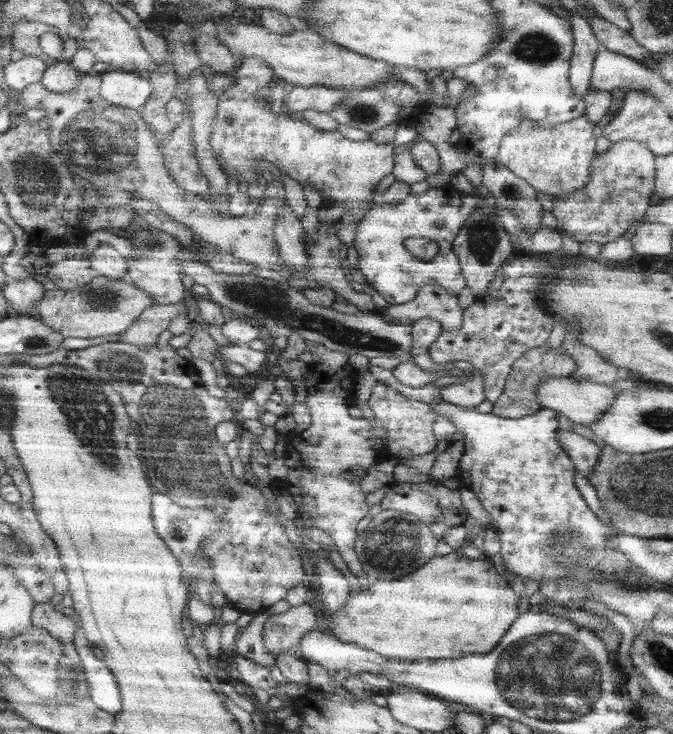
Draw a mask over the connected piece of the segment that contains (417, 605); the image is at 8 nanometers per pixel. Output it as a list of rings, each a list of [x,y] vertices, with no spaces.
[[[458,549],[446,556],[432,557],[424,564],[424,568],[406,576],[404,580],[394,580],[394,582],[378,580],[376,584],[372,584],[372,588],[360,594],[354,593],[347,607],[332,614],[329,620],[332,634],[340,637],[340,640],[351,641],[364,648],[376,650],[388,658],[398,658],[398,660],[462,658],[468,654],[490,652],[518,618],[523,609],[522,602],[509,582],[496,571],[488,556],[469,559],[463,555],[462,549]]]

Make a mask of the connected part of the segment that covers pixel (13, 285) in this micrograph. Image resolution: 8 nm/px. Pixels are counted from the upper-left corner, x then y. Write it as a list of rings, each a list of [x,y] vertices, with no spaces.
[[[31,276],[22,280],[9,279],[3,291],[12,306],[11,315],[34,315],[35,317],[39,316],[37,302],[47,293],[44,283],[38,282]]]

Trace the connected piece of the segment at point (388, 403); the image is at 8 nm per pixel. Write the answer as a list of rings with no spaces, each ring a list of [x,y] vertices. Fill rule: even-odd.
[[[378,383],[373,388],[373,396],[369,405],[376,415],[375,418],[387,428],[389,451],[392,456],[402,459],[434,452],[436,438],[432,434],[432,424],[436,423],[438,415],[431,405],[412,400],[412,398],[409,400],[398,390],[383,383]]]

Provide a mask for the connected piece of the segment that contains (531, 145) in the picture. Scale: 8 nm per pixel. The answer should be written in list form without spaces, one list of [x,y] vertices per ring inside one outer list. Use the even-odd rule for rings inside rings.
[[[584,115],[550,128],[535,126],[524,118],[516,130],[502,137],[496,159],[537,192],[566,198],[590,181],[591,162],[597,154],[594,127]]]

